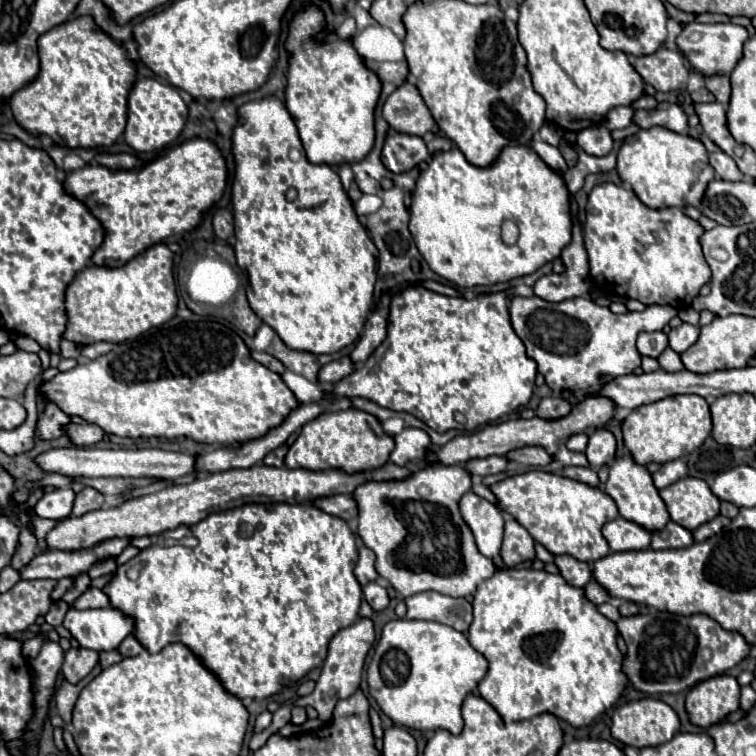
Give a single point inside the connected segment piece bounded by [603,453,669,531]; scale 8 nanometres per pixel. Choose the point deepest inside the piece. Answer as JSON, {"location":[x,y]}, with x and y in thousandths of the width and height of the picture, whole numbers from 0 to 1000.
{"location":[835,643]}

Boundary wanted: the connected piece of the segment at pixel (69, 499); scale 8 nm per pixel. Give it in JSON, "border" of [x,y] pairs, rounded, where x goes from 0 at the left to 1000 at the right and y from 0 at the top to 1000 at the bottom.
{"border":[[[73,647],[67,652],[60,652],[49,663],[46,679],[57,687],[70,687],[70,689],[89,687],[94,684],[97,660],[99,660],[99,652],[94,647]]]}

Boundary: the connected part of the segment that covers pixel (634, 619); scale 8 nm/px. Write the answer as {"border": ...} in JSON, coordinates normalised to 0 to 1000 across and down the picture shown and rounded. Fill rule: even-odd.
{"border":[[[853,811],[821,816],[816,821],[819,837],[829,851],[829,869],[824,888],[840,911],[853,917],[898,917],[919,903],[959,890],[991,866],[991,851],[980,837],[959,835],[948,821],[935,813],[888,813],[888,811]],[[930,858],[940,861],[940,872],[930,872]]]}

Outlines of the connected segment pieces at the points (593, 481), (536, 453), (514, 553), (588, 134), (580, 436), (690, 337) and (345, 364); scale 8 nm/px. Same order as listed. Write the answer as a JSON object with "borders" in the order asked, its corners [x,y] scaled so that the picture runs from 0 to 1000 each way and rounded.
{"borders":[[[[747,618],[742,623],[742,628],[753,631],[753,634],[761,634],[761,636],[769,636],[769,639],[776,639],[776,642],[784,642],[784,644],[792,642],[790,623],[784,623],[782,618]]],[[[708,589],[708,591],[692,591],[692,594],[681,594],[681,599],[671,599],[673,610],[689,612],[689,615],[705,615],[705,618],[721,618],[726,615],[734,604],[731,599],[726,599],[724,594]]],[[[679,684],[668,687],[668,713],[663,724],[663,737],[671,750],[679,750],[694,739],[708,739],[705,710]]],[[[784,165],[784,168],[776,168],[771,173],[763,176],[763,189],[766,194],[779,202],[779,205],[787,205],[787,208],[800,208],[803,202],[808,202],[813,187],[808,181],[808,173],[798,165]]],[[[761,573],[750,583],[750,594],[755,594],[755,597],[774,597],[776,583],[779,583],[779,578],[774,573]]],[[[903,427],[885,438],[885,459],[893,462],[896,467],[903,467],[922,451],[922,446],[925,446],[925,433]]],[[[451,472],[451,475],[446,475],[446,478],[438,478],[438,480],[427,483],[425,491],[422,491],[422,496],[419,496],[419,501],[422,501],[425,509],[446,507],[446,504],[451,504],[454,499],[459,499],[467,488],[470,488],[470,485],[467,485],[467,480],[462,478],[462,472]]]]}

